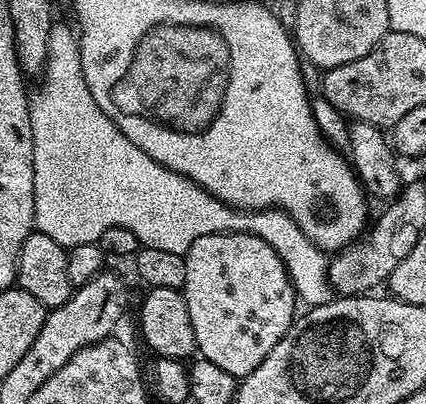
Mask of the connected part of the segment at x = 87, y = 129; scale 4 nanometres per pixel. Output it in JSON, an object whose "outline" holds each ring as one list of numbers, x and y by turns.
{"outline":[[54,24,49,30,47,60,45,61,43,77,40,79,40,81,42,80,41,87,35,92,32,91,29,99,29,119,31,120,31,128,33,129,33,175,35,176,35,220,33,221,33,225,36,233,43,236,51,236,51,240,55,240,55,244,68,248,78,246,79,244,100,243,103,232,107,232,107,228,118,226,119,228,127,228,127,232,135,232,135,236,141,246,160,248,163,252,175,252,182,256,189,251,191,244,195,240,199,240,199,236,211,236,212,234,254,234,263,240,267,240,267,244,271,244,271,248,275,248,275,252,281,257,283,264,287,268,290,280,293,281,293,291,296,292,298,299,306,307,322,306,323,304,332,302,335,297,335,291,333,285,329,282,329,258,326,251,318,248,305,235,303,228,299,228,299,224,295,224,295,220,286,210,278,210,276,208,271,210,237,210,234,206,226,206,224,202,221,202,215,196,211,196,211,192,207,192,187,176,177,174,174,170,168,170,163,164,151,160,151,156,147,156,147,152,143,152,143,148,135,148,135,144,131,144,131,140,127,140,127,136,123,136,123,132,119,132,119,128,109,119,107,112,103,112,103,108,99,108,99,104,95,104,95,96,91,96,91,88,87,88,87,80,83,76,83,64,81,63,81,43,78,35,75,33,74,27,72,25,69,26]]}

